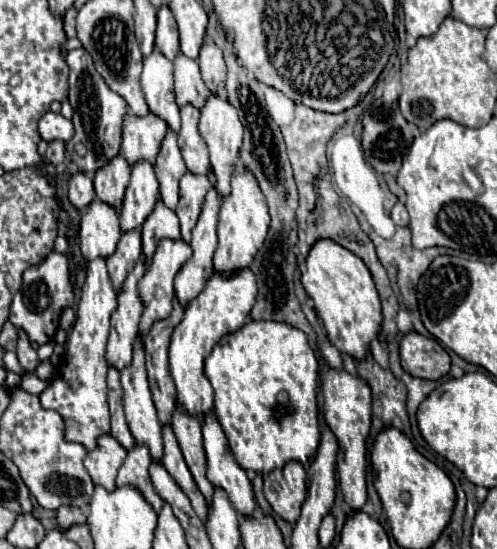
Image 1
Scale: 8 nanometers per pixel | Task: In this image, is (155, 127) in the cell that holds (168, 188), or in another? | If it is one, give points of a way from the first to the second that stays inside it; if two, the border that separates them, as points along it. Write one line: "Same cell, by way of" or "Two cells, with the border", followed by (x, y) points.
Two cells, with the border (153, 164), (156, 160), (156, 157), (158, 156), (158, 151), (160, 150), (162, 139), (164, 139), (164, 135), (166, 135), (167, 130)

